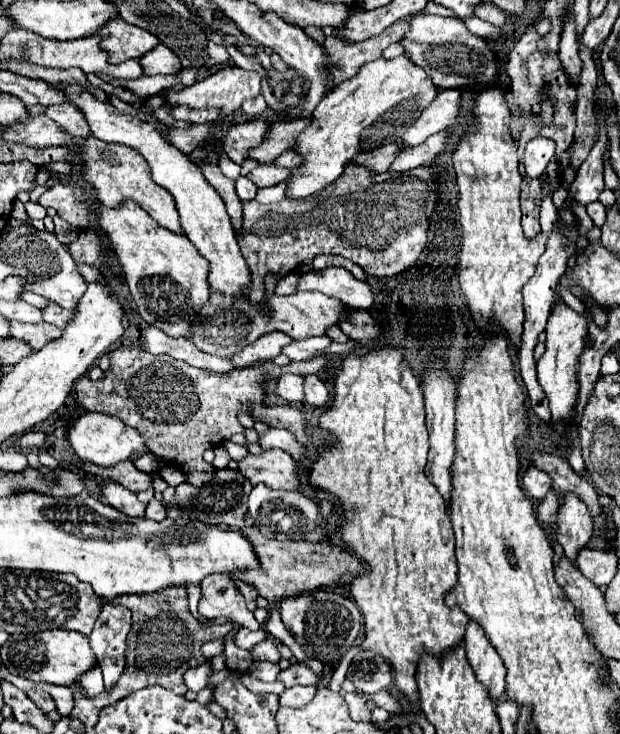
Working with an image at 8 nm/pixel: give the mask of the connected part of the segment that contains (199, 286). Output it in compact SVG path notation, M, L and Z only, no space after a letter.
M123 201L119 209L97 203L99 227L107 235L137 303L141 317L171 337L185 337L191 331L191 321L199 313L201 305L209 299L209 263L199 255L195 245L185 235L163 229L151 217L135 205L135 201Z

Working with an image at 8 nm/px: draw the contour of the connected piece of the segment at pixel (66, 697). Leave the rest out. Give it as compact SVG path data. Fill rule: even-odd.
M37 683L39 689L43 689L45 693L49 693L57 705L57 713L61 717L67 717L73 709L73 695L67 687L57 687L57 685L47 685L47 683Z

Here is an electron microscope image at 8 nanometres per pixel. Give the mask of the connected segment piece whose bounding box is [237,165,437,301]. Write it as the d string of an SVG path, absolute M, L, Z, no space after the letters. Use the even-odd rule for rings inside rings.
M347 165L343 175L337 181L333 181L327 189L323 189L323 193L315 193L315 197L291 201L285 197L285 183L259 189L253 201L243 203L243 235L237 237L241 253L251 273L251 299L261 299L263 279L269 271L275 271L285 277L287 273L295 271L299 263L313 259L321 253L351 259L367 275L373 277L393 277L409 269L425 249L427 217L431 217L431 211L435 211L437 203L435 187L437 183L431 167L419 167L407 175L397 175L393 171L387 171L383 175L371 175L367 173L367 169L359 165Z

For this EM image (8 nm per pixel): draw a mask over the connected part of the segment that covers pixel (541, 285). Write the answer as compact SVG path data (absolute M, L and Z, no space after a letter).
M553 231L549 235L547 241L547 249L539 259L537 271L535 275L527 281L527 285L523 287L523 305L525 305L525 323L523 323L523 335L521 335L521 345L519 345L519 367L521 367L521 377L523 383L527 387L527 395L529 395L529 403L531 409L539 415L539 419L543 423L551 421L551 413L549 413L549 405L547 405L547 397L537 381L537 371L535 371L535 359L533 359L533 349L537 345L537 337L541 331L545 331L547 325L547 317L551 315L551 301L553 301L553 289L559 283L559 277L567 271L567 259L575 255L575 243L569 243L559 231Z

